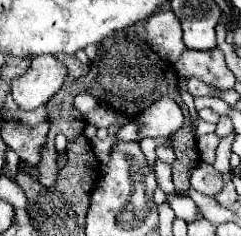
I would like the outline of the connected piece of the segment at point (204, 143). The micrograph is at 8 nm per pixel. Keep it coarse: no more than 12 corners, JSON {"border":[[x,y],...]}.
{"border":[[203,134],[197,148],[203,162],[213,164],[219,136]]}

